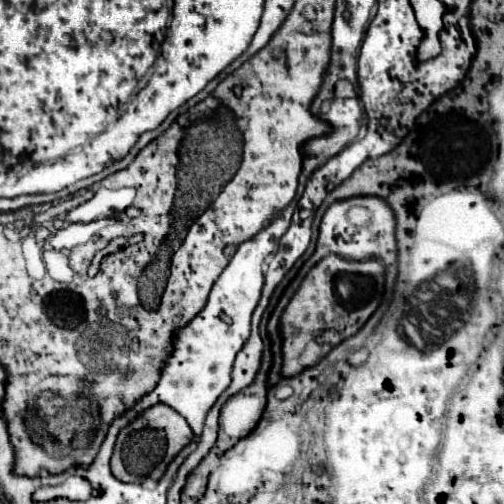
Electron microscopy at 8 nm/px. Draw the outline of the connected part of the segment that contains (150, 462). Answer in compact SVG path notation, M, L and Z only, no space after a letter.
M157 403L151 409L147 409L141 417L131 421L125 429L121 429L111 457L111 473L123 483L143 485L147 479L159 481L165 469L169 467L169 463L173 461L173 457L185 445L189 445L191 439L193 439L193 431L187 425L187 421L171 407Z

